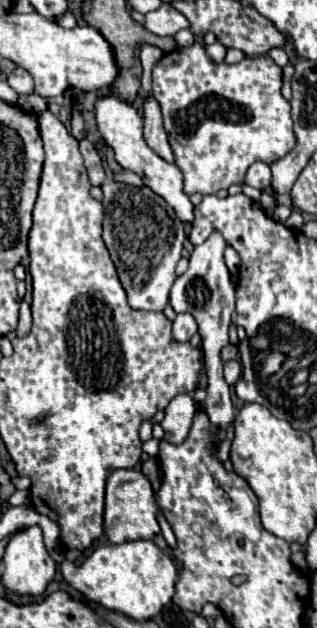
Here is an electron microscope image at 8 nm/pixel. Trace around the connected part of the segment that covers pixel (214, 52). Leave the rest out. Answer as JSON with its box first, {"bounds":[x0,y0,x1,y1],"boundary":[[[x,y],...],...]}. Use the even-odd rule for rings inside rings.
{"bounds":[205,42,225,62],"boundary":[[[215,42],[215,44],[211,44],[211,46],[205,46],[205,50],[207,50],[207,56],[213,60],[213,62],[223,62],[223,58],[225,58],[225,46],[223,44],[219,44],[219,42]]]}

